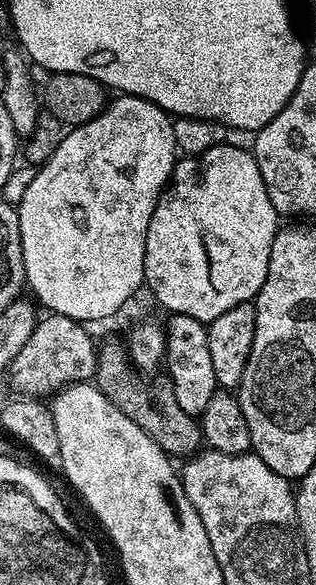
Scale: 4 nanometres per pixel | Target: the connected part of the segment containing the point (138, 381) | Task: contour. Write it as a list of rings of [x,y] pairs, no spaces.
[[[118,343],[101,344],[97,350],[96,386],[110,398],[116,409],[120,409],[120,413],[124,413],[124,417],[132,417],[132,421],[136,421],[136,425],[140,425],[140,429],[144,429],[144,433],[148,433],[148,437],[152,437],[152,441],[156,441],[156,445],[171,457],[189,457],[203,446],[199,420],[176,405],[176,393],[172,393],[169,375],[158,373],[153,377],[143,377],[130,362],[123,344],[122,347]]]

